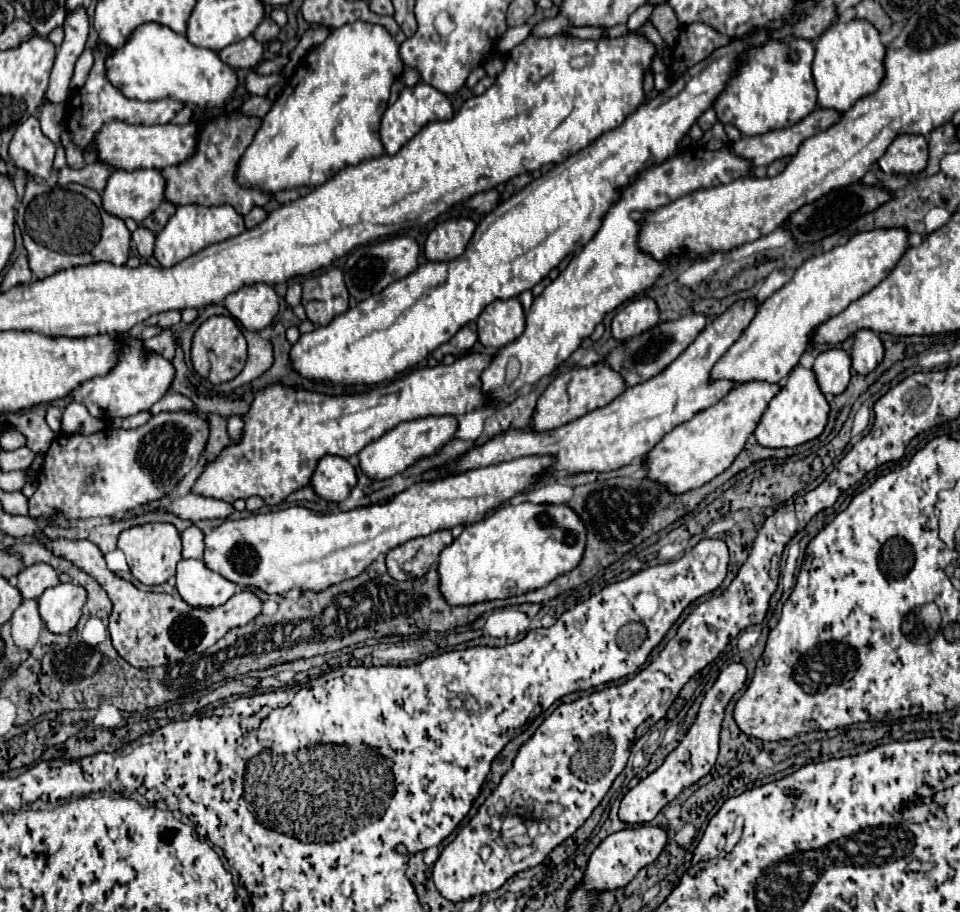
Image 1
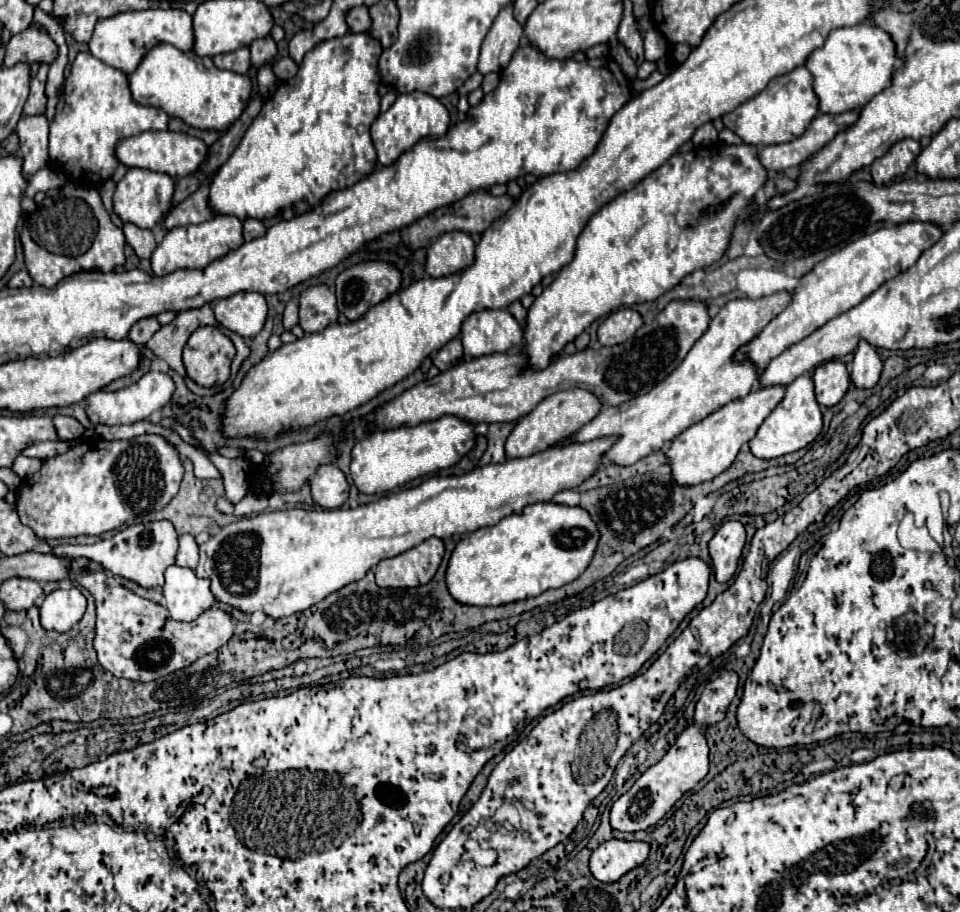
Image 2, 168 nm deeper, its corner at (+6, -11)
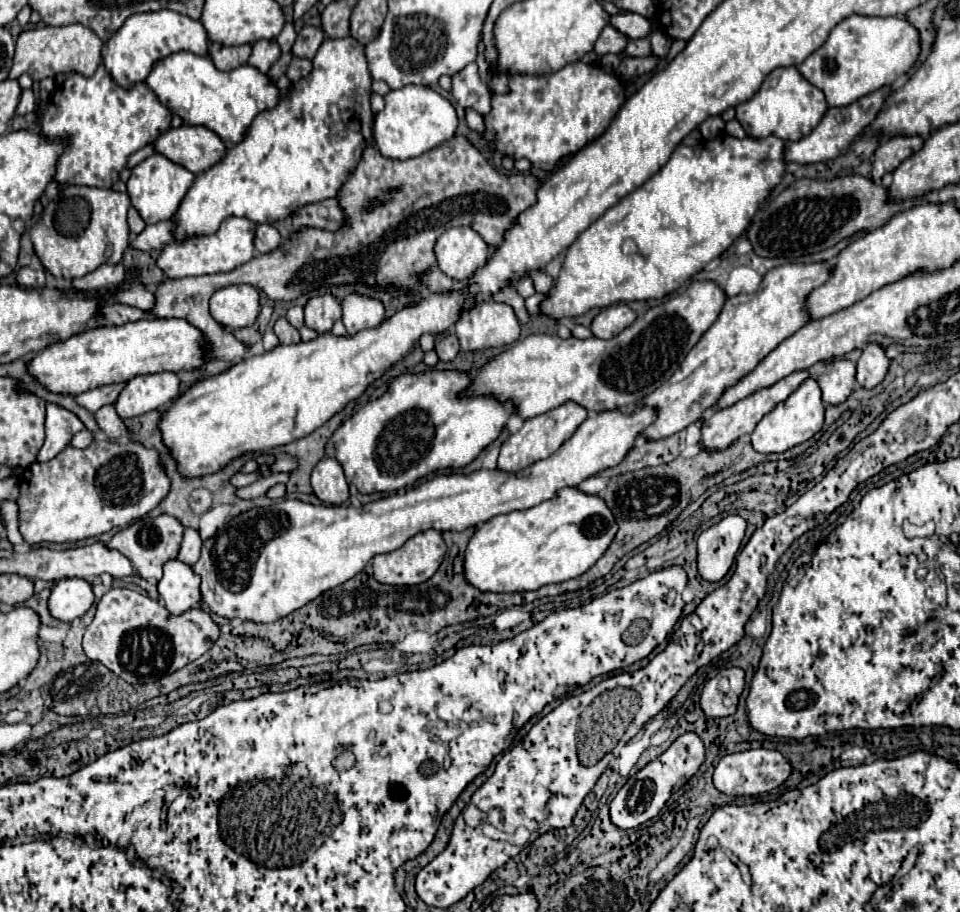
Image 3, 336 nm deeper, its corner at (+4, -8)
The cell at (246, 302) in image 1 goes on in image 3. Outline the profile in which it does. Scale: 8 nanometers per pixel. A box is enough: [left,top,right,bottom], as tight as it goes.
[211,284,259,330]

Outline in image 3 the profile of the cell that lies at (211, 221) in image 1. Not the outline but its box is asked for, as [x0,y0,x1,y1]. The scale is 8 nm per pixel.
[157,216,255,278]

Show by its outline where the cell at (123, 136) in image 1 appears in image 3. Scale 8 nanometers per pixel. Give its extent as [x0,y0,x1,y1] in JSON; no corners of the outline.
[151,126,225,174]

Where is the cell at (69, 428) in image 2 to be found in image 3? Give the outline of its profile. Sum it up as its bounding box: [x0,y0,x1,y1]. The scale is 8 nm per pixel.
[37,404,83,462]

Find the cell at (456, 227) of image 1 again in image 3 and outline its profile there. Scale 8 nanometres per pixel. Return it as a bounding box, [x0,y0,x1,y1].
[435,228,487,280]

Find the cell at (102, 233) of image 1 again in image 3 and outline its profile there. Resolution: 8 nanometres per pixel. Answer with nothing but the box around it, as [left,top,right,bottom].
[29,186,129,280]

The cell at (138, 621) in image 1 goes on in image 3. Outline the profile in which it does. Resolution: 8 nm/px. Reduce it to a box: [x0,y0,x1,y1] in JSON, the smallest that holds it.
[83,588,221,684]

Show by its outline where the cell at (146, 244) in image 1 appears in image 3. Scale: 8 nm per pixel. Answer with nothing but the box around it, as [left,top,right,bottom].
[127,210,145,234]

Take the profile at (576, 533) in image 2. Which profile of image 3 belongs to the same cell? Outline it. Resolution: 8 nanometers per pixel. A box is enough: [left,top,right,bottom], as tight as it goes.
[465,488,617,592]

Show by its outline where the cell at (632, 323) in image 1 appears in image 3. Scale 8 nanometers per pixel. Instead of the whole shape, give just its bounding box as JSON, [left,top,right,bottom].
[591,304,637,340]

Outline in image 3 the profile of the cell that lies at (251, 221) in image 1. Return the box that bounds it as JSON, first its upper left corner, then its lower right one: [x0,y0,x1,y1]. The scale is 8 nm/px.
[255,224,281,254]

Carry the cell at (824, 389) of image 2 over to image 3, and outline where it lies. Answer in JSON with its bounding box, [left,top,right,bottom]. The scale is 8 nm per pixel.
[817,358,855,404]

